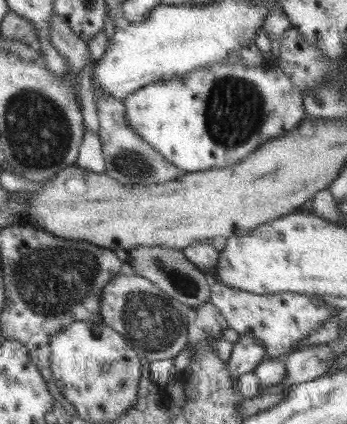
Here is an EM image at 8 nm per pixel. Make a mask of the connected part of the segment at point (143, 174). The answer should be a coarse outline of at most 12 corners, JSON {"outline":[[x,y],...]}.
{"outline":[[99,92],[105,173],[125,185],[184,171],[130,128],[123,101]]}

